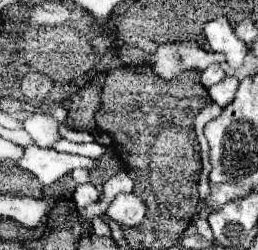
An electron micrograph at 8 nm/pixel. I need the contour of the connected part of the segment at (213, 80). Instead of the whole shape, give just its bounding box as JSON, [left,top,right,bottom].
[201,64,225,88]

